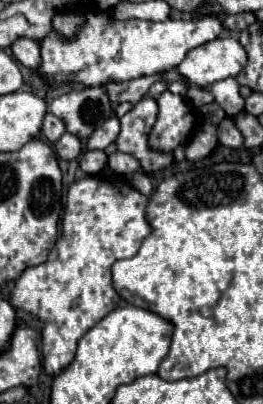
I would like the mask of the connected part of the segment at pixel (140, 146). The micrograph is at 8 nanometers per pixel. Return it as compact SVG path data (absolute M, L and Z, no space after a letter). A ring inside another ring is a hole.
M154 98L140 100L126 116L120 118L120 134L116 138L118 152L134 156L144 174L166 170L174 164L172 152L152 150L148 144L150 132L158 118L158 104Z

